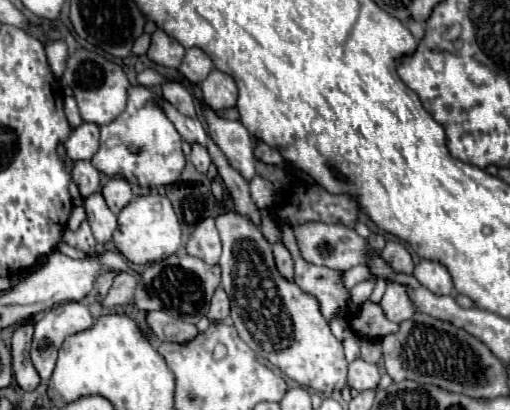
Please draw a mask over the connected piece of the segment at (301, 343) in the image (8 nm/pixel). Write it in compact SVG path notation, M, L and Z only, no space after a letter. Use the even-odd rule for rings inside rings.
M235 210L217 216L217 230L223 242L219 266L223 268L221 286L231 300L231 318L239 336L265 360L275 364L285 376L315 392L331 394L347 384L347 360L343 344L329 330L321 316L319 302L303 292L295 282L285 280L275 262L271 244L251 218Z

